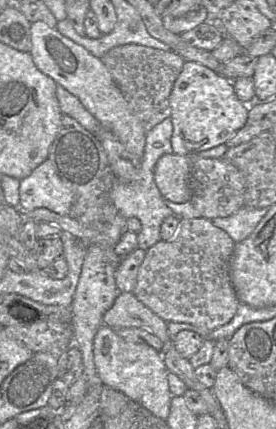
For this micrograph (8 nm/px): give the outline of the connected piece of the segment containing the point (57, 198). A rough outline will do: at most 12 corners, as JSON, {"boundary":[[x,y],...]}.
{"boundary":[[48,158],[20,180],[21,211],[68,215],[71,189]]}

